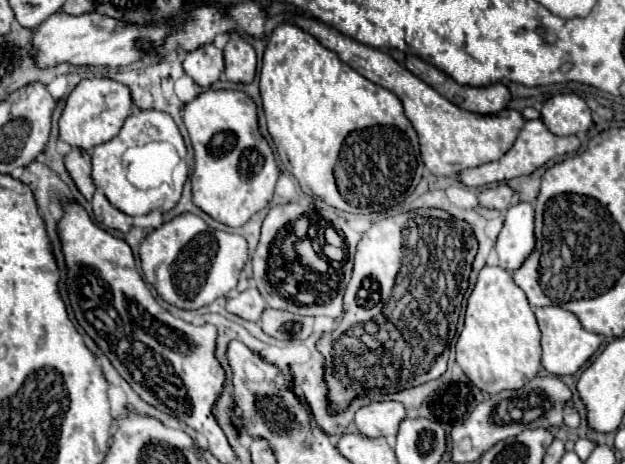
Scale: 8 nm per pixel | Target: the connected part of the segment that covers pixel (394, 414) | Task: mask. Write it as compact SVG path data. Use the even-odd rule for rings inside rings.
M384 401L370 403L356 413L356 427L366 437L396 437L400 421L404 421L406 409L402 403Z

